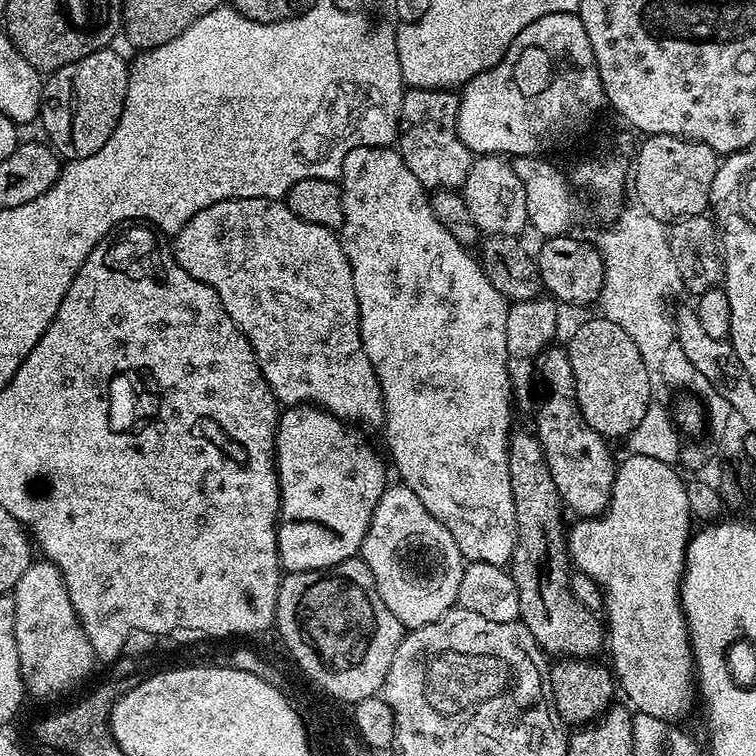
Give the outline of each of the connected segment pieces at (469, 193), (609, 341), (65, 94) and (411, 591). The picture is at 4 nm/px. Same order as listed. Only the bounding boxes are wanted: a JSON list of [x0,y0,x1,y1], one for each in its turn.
[[462,154,529,236],[566,318,654,442],[38,46,130,161],[358,486,466,629]]

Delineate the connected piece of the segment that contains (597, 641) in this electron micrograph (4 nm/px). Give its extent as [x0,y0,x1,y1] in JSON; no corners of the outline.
[508,427,606,658]

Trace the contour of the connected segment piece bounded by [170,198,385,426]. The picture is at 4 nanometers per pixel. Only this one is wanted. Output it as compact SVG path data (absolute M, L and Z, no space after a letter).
M238 198L237 200L214 202L214 206L206 206L206 210L198 210L198 214L194 214L194 218L190 218L190 222L186 222L186 226L182 226L182 230L175 233L173 240L176 241L171 241L170 244L172 254L182 266L182 270L186 270L186 274L198 278L198 282L206 282L206 286L210 286L220 295L220 301L226 314L230 314L230 318L234 318L238 330L242 330L242 334L250 342L258 366L262 370L270 390L276 395L277 401L281 405L311 404L323 408L324 411L345 422L359 422L361 425L377 424L377 426L384 424L384 395L380 389L374 366L370 362L370 358L366 358L366 350L362 346L358 298L354 294L354 278L350 270L350 262L346 258L344 248L340 245L339 235L333 229L314 226L310 222L298 218L288 208L287 203L280 200Z

